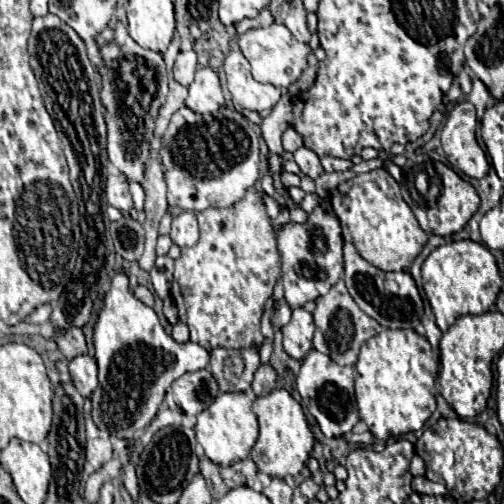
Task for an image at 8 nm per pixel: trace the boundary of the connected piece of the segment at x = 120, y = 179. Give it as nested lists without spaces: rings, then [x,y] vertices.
[[[111,174],[107,178],[107,202],[115,208],[119,208],[121,212],[127,212],[133,208],[133,200],[129,194],[129,184],[127,178],[123,174]]]

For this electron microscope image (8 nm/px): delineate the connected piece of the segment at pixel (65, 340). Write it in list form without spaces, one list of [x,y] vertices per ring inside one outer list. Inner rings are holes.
[[[69,328],[69,332],[57,332],[55,342],[67,360],[87,354],[87,342],[85,342],[85,336],[79,328]]]

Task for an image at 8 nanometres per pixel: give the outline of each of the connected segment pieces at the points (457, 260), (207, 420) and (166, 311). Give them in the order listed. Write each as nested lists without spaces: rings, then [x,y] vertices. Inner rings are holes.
[[[457,240],[435,248],[423,262],[423,288],[437,318],[437,326],[445,332],[459,316],[483,314],[495,306],[503,286],[495,256],[479,242]]]
[[[243,392],[219,394],[213,400],[213,404],[197,416],[195,436],[203,448],[205,458],[209,458],[211,462],[221,464],[221,466],[231,466],[249,456],[253,444],[257,442],[257,434],[259,434],[257,416],[251,412],[251,404],[253,404],[253,400]]]
[[[170,297],[163,300],[163,315],[171,325],[179,321],[177,308]]]

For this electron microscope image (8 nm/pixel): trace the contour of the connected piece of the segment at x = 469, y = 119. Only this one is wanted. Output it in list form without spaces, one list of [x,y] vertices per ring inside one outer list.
[[[459,102],[441,130],[441,146],[445,150],[445,158],[455,170],[471,178],[483,178],[489,170],[489,162],[477,144],[475,126],[475,106],[471,102]]]

